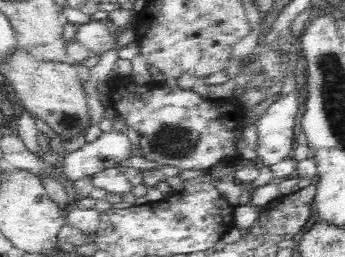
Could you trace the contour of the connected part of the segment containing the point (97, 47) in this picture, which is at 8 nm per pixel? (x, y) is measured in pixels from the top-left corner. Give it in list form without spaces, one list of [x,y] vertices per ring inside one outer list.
[[[90,21],[83,23],[77,28],[75,40],[83,44],[93,55],[101,55],[110,49],[119,49],[115,33],[106,26],[105,21]]]

